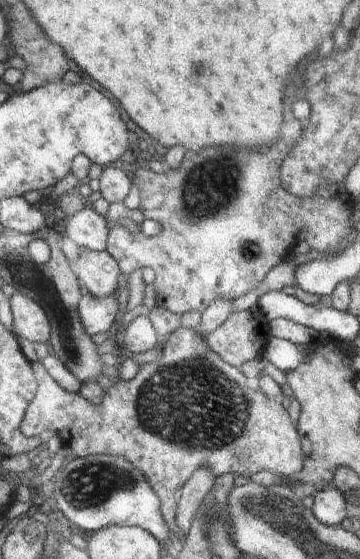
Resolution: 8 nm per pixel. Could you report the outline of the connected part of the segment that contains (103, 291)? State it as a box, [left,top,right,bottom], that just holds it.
[61,235,121,298]

